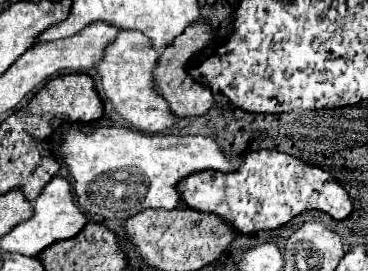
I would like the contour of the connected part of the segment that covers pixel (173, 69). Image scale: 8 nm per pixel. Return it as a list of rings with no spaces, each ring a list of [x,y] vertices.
[[[199,21],[199,23],[193,23],[187,27],[187,31],[183,31],[183,35],[179,35],[159,57],[159,63],[155,67],[155,87],[157,91],[167,99],[171,111],[175,111],[177,117],[199,117],[203,113],[207,113],[211,109],[211,105],[215,103],[213,101],[213,95],[211,95],[211,89],[207,85],[201,85],[197,83],[187,67],[189,67],[189,61],[199,55],[213,39],[213,27],[205,21]]]

